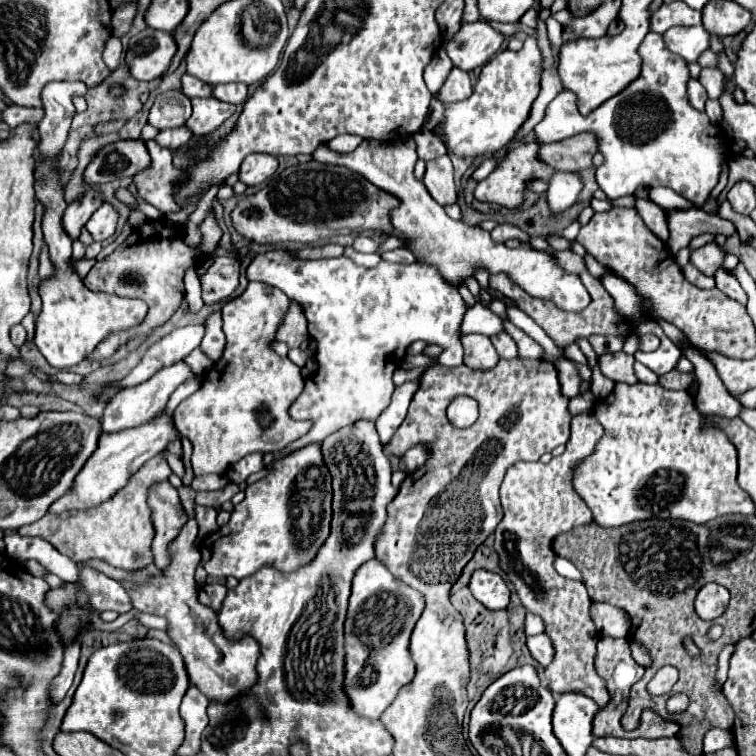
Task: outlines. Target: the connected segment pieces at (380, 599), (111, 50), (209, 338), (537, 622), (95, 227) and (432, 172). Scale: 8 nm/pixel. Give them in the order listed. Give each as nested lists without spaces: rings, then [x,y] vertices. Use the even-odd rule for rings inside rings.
[[[371,559],[357,569],[345,619],[343,677],[343,691],[357,715],[369,721],[379,719],[379,715],[393,703],[395,693],[411,681],[415,665],[411,663],[407,643],[421,611],[423,595],[395,579],[377,559]]]
[[[111,35],[107,39],[105,51],[103,51],[103,61],[107,63],[109,69],[115,69],[121,63],[121,41],[115,35]]]
[[[213,313],[207,319],[207,331],[205,331],[205,337],[201,341],[201,351],[209,359],[213,359],[213,363],[216,363],[221,358],[225,345],[226,338],[221,331],[221,313]]]
[[[527,613],[525,617],[525,635],[537,635],[543,633],[543,621],[537,615]]]
[[[103,203],[103,205],[91,215],[91,219],[87,221],[85,227],[87,227],[87,231],[91,233],[93,241],[105,241],[107,237],[111,237],[111,235],[115,233],[117,219],[119,219],[117,211],[115,211],[111,205]]]
[[[447,155],[427,161],[427,171],[423,177],[423,183],[429,191],[429,195],[441,205],[453,205],[457,203],[457,191],[453,181],[453,165]]]

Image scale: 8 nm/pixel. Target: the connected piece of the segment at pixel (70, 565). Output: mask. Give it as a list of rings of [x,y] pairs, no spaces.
[[[7,535],[3,537],[5,547],[7,547],[7,555],[15,561],[27,561],[27,559],[35,559],[39,561],[49,573],[55,573],[57,577],[65,579],[65,581],[77,581],[79,573],[77,573],[77,565],[67,559],[65,555],[57,553],[47,541],[39,539],[39,537],[21,537],[21,535]]]

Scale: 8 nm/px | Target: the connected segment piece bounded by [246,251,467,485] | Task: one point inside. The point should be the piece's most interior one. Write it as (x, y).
(363, 319)

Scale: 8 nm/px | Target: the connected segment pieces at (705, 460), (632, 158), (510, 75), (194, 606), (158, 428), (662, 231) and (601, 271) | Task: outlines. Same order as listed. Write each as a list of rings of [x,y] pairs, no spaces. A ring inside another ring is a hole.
[[[615,383],[615,389],[593,405],[593,415],[599,423],[605,423],[605,435],[595,445],[595,451],[575,467],[573,483],[579,497],[593,511],[593,521],[597,525],[613,529],[643,519],[685,519],[691,523],[705,523],[721,515],[755,513],[749,495],[737,485],[735,447],[723,431],[709,425],[703,427],[705,419],[697,411],[689,391],[667,391],[661,385],[645,383]]]
[[[649,33],[643,43],[639,45],[639,55],[641,55],[641,73],[639,79],[631,81],[619,95],[607,99],[601,107],[591,111],[587,117],[579,115],[577,105],[575,105],[575,95],[561,91],[545,111],[545,117],[539,125],[535,125],[535,135],[541,143],[553,143],[565,137],[573,137],[577,133],[593,133],[597,137],[597,147],[599,153],[605,157],[603,165],[597,167],[597,183],[605,191],[607,199],[617,199],[623,195],[633,195],[639,187],[669,187],[677,191],[679,195],[687,197],[693,201],[697,208],[708,211],[703,206],[707,205],[711,189],[717,185],[721,169],[725,159],[731,157],[731,145],[722,134],[707,135],[707,126],[711,125],[709,120],[705,120],[705,113],[697,111],[689,105],[687,101],[687,81],[689,81],[689,69],[687,61],[675,53],[671,53],[663,37],[659,33]]]
[[[533,37],[525,39],[521,51],[501,51],[497,53],[481,71],[479,81],[473,87],[471,97],[457,103],[445,103],[433,95],[423,129],[437,133],[449,155],[461,159],[489,157],[501,147],[505,147],[517,129],[525,123],[531,103],[539,95],[539,73],[541,73],[541,53]]]
[[[189,519],[181,527],[179,535],[169,543],[171,563],[165,569],[159,569],[159,573],[149,577],[145,583],[131,583],[127,579],[119,583],[129,593],[133,609],[167,619],[167,635],[181,651],[191,683],[203,695],[207,695],[209,701],[229,703],[257,685],[257,661],[261,657],[261,647],[251,635],[243,635],[243,639],[229,639],[225,635],[225,629],[219,625],[217,611],[199,603],[195,569],[201,561],[201,553],[195,545],[195,539],[197,523],[195,519]]]
[[[165,411],[155,417],[149,423],[143,423],[139,427],[133,429],[123,429],[117,433],[101,433],[99,435],[99,443],[95,453],[87,459],[87,463],[83,465],[83,469],[79,471],[79,475],[75,477],[75,483],[71,487],[71,491],[57,499],[49,511],[51,513],[63,513],[67,509],[87,509],[87,507],[95,507],[101,501],[109,499],[111,495],[115,495],[121,487],[125,487],[127,479],[145,463],[149,461],[155,453],[165,451],[167,445],[171,441],[177,441],[181,435],[175,427],[173,417],[169,417]]]
[[[635,199],[635,211],[641,215],[645,225],[665,243],[669,239],[669,227],[667,227],[667,215],[659,205],[655,205],[649,199]]]
[[[587,254],[584,258],[585,263],[587,263],[589,273],[591,273],[594,277],[600,278],[606,273],[611,273],[609,269],[600,264],[593,256]]]

